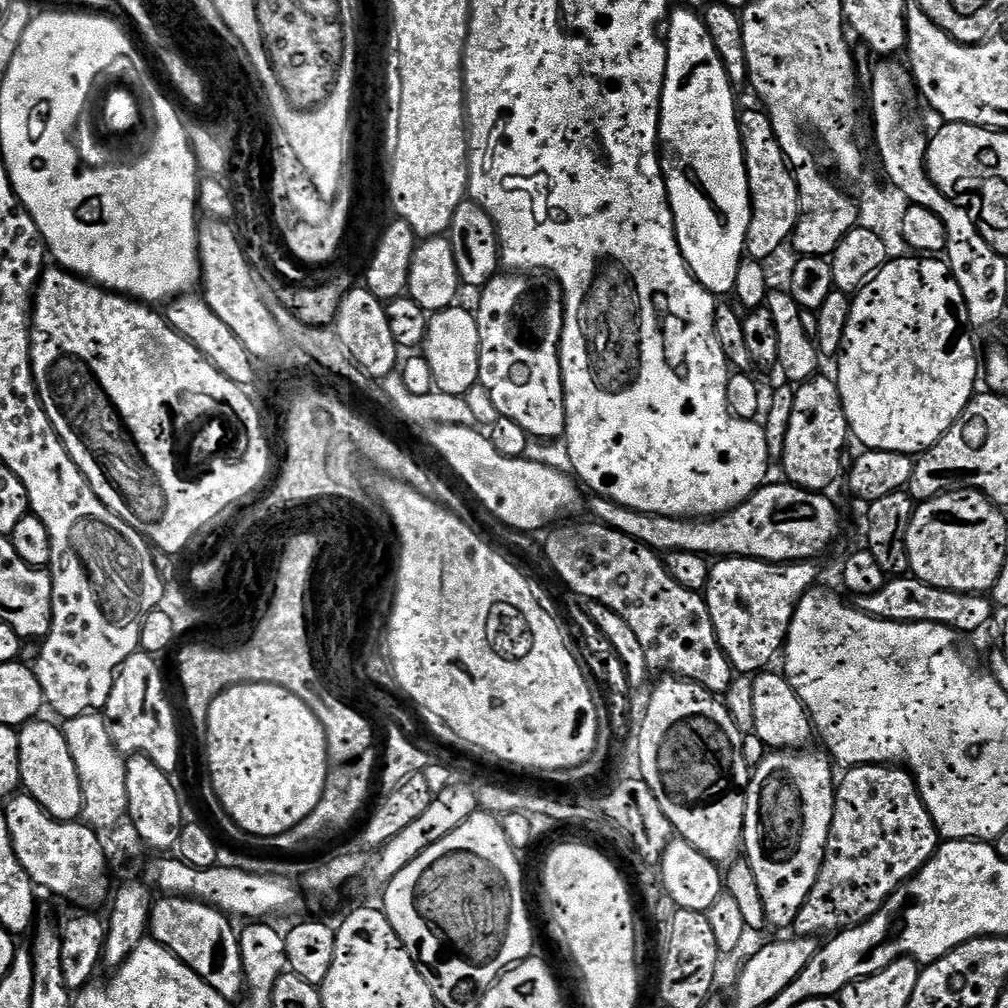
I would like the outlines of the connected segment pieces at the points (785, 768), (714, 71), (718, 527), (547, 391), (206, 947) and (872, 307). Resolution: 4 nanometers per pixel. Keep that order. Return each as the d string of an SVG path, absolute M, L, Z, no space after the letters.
M772 750L765 755L764 761L758 767L751 769L748 790L746 793L746 810L744 811L744 838L742 841L742 852L746 857L748 865L754 870L754 878L758 878L758 894L762 894L762 906L766 910L766 918L771 927L791 929L798 918L798 910L806 902L810 890L814 890L814 882L820 873L820 867L824 861L824 851L828 845L828 831L832 825L832 811L836 801L837 781L832 780L832 768L834 764L827 755L819 756L816 752L809 750Z
M677 7L666 21L666 43L668 46L668 61L666 62L666 78L664 79L664 89L660 99L660 138L658 141L658 151L660 154L660 167L664 170L664 181L668 191L668 201L672 207L672 217L674 218L674 230L676 231L676 241L682 250L682 258L688 263L688 268L692 271L692 276L703 286L707 292L711 292L717 298L724 298L727 294L735 293L738 282L738 266L740 261L746 256L746 234L750 230L750 214L752 213L752 199L748 189L748 175L744 165L744 142L740 130L740 117L738 107L736 108L736 96L734 85L726 74L726 66L722 66L722 58L718 58L718 50L710 38L710 30L706 30L703 15L699 11Z
M765 483L756 489L749 500L743 500L736 508L723 516L715 518L677 518L674 516L655 516L645 512L635 512L618 506L612 500L593 499L592 512L599 523L616 532L626 534L655 552L693 552L705 558L727 558L730 556L749 556L752 560L765 560L767 564L791 564L793 560L815 561L836 540L840 532L840 512L832 505L832 500L824 492L811 492L797 484Z
M497 274L493 276L489 284L479 289L480 301L474 307L474 315L478 322L478 338L480 339L480 382L486 394L490 394L490 402L494 402L497 416L514 418L522 430L526 430L529 437L540 440L559 441L564 434L566 426L566 406L564 405L564 379L562 378L562 366L560 365L560 339L564 333L564 292L555 279L545 278L540 274Z
M161 895L152 906L151 939L157 940L174 954L198 978L202 978L222 998L236 1002L245 995L244 967L240 953L240 938L228 913L219 908L193 900L190 896Z
M922 258L926 260L920 261L912 259L889 260L859 292L851 297L852 309L850 318L846 322L846 334L842 338L842 346L834 360L836 363L834 379L840 391L844 413L848 419L848 431L854 440L864 444L860 446L874 452L906 452L909 454L924 452L930 446L934 446L934 442L938 442L938 438L942 438L942 434L946 434L946 430L950 430L952 423L962 414L962 410L970 403L977 391L978 356L976 360L976 344L972 341L971 334L973 335L973 333L970 331L968 323L968 307L964 305L962 290L952 276L952 269L940 258Z

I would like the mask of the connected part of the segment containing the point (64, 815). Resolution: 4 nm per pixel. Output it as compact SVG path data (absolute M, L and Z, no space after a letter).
M37 718L19 729L20 733L20 761L22 762L22 778L20 779L23 791L34 797L56 820L81 819L84 811L84 795L82 782L78 778L78 766L74 766L74 757L70 754L70 746L66 746L63 727L59 723L51 724L45 718Z

